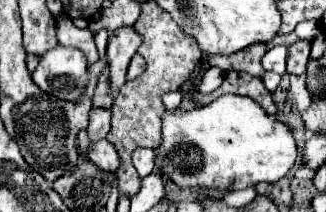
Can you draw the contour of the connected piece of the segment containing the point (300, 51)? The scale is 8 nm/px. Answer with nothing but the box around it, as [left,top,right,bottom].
[286,40,310,74]

